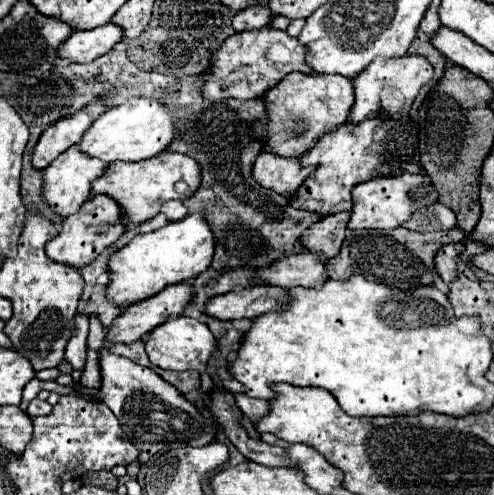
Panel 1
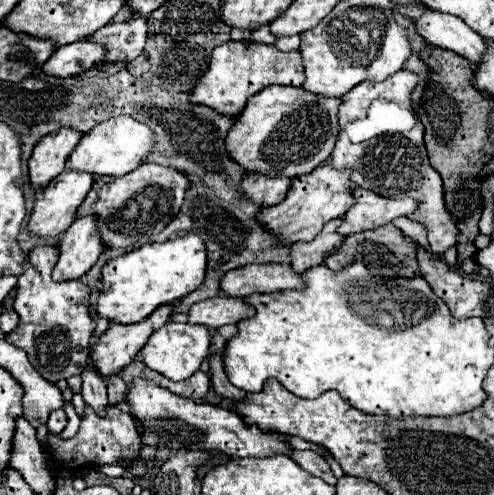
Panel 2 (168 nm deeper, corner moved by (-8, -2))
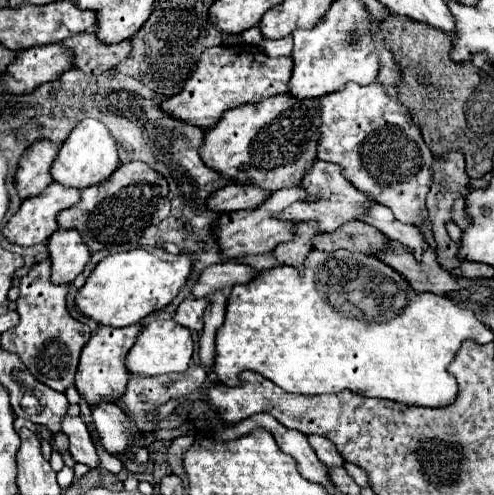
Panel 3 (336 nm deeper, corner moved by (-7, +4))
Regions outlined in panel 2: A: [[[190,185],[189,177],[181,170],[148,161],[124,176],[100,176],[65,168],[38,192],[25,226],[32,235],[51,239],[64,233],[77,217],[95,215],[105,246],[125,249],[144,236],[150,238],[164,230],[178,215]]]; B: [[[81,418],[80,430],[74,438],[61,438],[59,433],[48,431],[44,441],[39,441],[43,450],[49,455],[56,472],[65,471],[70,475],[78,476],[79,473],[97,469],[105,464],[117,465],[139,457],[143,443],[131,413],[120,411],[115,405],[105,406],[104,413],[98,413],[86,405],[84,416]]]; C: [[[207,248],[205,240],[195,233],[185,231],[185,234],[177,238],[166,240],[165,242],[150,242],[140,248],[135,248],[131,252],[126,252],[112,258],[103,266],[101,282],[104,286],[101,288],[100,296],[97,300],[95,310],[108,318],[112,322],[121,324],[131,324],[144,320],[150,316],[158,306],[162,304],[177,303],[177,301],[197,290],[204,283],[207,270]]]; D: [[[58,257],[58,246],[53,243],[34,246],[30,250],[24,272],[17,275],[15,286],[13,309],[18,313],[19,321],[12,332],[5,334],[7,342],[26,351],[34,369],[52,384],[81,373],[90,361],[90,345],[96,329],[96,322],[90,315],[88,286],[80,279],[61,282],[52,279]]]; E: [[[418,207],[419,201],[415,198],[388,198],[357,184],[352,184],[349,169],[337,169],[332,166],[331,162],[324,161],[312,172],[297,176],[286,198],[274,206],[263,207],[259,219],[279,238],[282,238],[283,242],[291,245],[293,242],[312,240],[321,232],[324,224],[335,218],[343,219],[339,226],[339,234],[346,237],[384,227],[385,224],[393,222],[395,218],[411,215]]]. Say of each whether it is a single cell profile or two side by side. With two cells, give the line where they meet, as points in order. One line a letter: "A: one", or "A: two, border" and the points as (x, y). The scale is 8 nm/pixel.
A: two, border (95, 175), (89, 191), (76, 210), (77, 216)
B: one
C: one
D: one
E: two, border (352, 184), (350, 189), (355, 201), (343, 217)

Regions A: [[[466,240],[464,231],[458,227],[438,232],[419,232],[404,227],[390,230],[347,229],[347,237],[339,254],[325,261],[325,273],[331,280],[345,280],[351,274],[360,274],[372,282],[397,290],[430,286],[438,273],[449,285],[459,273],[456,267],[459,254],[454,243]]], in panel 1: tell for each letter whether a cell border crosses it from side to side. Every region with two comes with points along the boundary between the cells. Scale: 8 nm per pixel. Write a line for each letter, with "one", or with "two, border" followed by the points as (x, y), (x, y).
A: two, border (453, 243), (445, 242), (435, 252), (433, 262), (437, 272)

